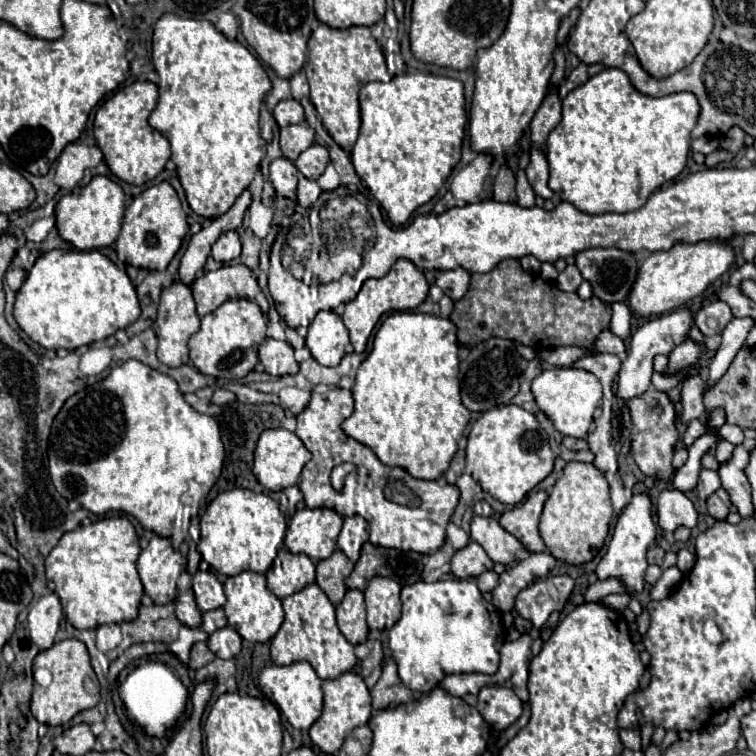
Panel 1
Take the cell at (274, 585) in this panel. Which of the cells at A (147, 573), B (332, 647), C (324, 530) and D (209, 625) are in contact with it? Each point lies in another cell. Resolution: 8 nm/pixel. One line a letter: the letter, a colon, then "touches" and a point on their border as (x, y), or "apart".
A: apart
B: touches (298, 590)
C: touches (300, 552)
D: apart

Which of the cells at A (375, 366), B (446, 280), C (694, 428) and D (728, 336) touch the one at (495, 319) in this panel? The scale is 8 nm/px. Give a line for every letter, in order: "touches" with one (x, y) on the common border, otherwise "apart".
A: touches (456, 330)
B: touches (467, 289)
C: apart
D: apart

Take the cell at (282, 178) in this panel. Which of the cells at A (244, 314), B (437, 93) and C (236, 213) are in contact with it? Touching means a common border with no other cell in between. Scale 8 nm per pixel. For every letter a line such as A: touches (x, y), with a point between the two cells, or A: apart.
A: apart
B: apart
C: apart

